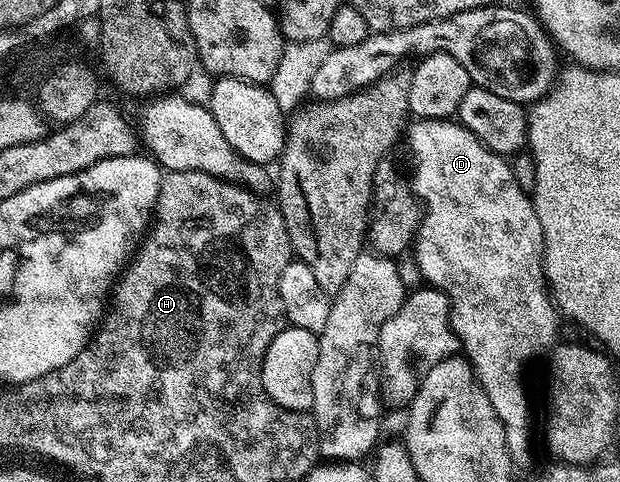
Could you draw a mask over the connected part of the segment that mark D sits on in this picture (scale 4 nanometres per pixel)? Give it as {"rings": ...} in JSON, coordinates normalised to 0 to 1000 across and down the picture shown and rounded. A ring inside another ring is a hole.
{"rings":[[[674,249],[673,253],[663,255],[658,266],[658,282],[661,274],[661,307],[668,313],[668,373],[665,371],[665,388],[668,396],[668,405],[674,411],[676,417],[684,425],[684,446],[681,452],[681,461],[674,473],[673,492],[665,508],[665,525],[668,523],[668,531],[674,537],[674,556],[681,562],[681,573],[689,591],[708,598],[711,606],[718,606],[721,614],[726,618],[726,672],[732,680],[732,691],[739,697],[739,710],[744,722],[744,728],[748,732],[750,745],[756,747],[758,757],[765,761],[765,782],[771,786],[774,793],[774,801],[781,809],[781,817],[787,817],[787,834],[794,834],[794,851],[800,851],[800,859],[806,867],[806,876],[811,884],[815,884],[813,892],[813,909],[816,911],[816,923],[819,925],[819,934],[823,936],[824,956],[831,965],[835,963],[848,963],[855,954],[855,830],[848,824],[848,805],[842,799],[842,770],[848,763],[848,753],[853,751],[855,745],[860,743],[861,737],[866,734],[868,728],[873,726],[874,720],[879,724],[882,718],[892,716],[895,712],[897,699],[894,695],[900,689],[900,664],[903,666],[902,649],[897,645],[897,633],[884,604],[884,591],[881,585],[881,568],[874,554],[874,521],[881,517],[877,510],[877,485],[874,483],[874,471],[871,469],[871,452],[865,444],[865,436],[861,434],[861,419],[853,396],[842,398],[842,390],[835,384],[835,373],[829,367],[829,357],[821,349],[819,342],[815,340],[811,326],[803,322],[798,315],[789,313],[782,301],[776,297],[760,276],[755,268],[745,263],[745,259],[739,253],[727,253],[726,249]]]}

